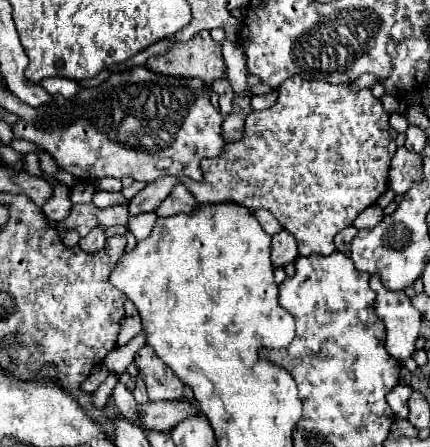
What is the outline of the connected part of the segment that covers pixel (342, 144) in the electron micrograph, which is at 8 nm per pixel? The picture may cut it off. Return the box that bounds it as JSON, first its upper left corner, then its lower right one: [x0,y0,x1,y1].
[130,76,398,256]

